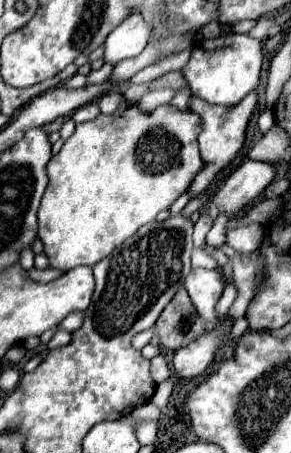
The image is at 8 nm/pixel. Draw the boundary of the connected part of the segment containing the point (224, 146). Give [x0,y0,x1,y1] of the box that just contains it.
[188,93,256,181]

